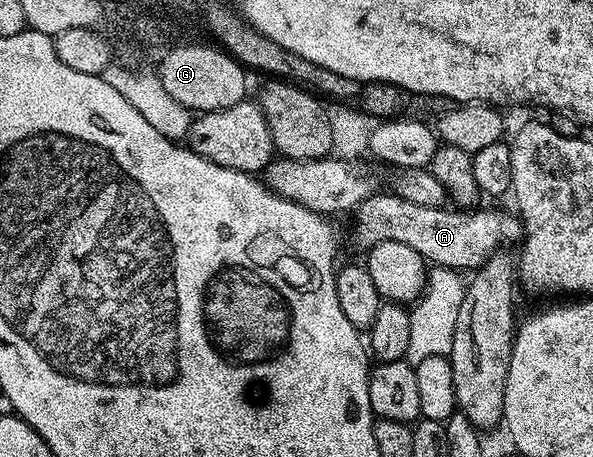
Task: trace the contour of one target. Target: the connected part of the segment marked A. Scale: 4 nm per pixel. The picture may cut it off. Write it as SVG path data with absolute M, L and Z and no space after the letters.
M395 194L368 196L354 209L356 215L356 244L361 250L373 248L378 242L402 242L402 246L410 246L418 250L429 265L453 270L475 270L484 265L496 252L501 251L504 244L514 245L523 237L524 228L518 215L511 211L499 212L496 208L477 207L475 210L453 210L451 207L435 208L434 206L417 206L406 198Z

